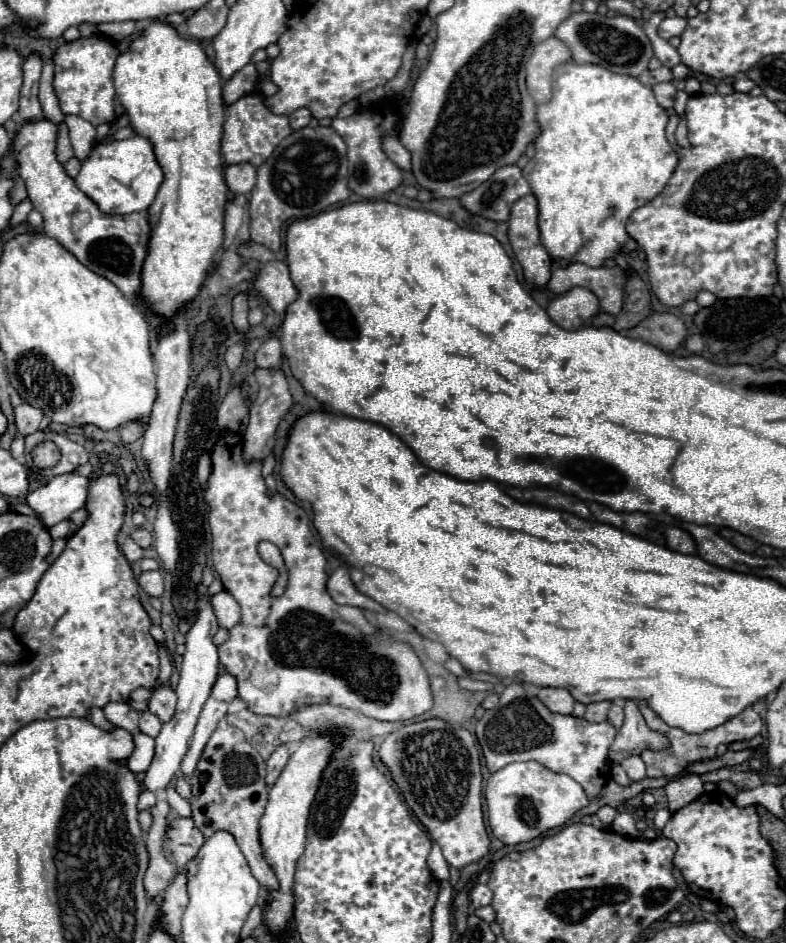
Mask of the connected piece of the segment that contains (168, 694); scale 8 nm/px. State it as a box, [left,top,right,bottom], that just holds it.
[147,684,177,722]

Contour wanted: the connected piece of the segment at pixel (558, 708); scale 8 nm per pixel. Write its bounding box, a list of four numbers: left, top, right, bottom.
[537,688,573,714]

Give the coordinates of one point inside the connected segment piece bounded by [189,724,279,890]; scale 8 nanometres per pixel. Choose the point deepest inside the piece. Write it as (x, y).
(229, 792)

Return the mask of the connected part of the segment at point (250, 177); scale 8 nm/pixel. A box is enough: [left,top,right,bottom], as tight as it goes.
[225,164,257,196]

